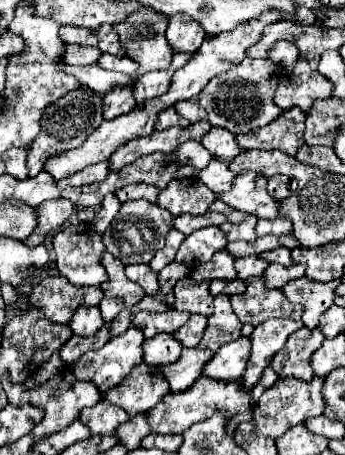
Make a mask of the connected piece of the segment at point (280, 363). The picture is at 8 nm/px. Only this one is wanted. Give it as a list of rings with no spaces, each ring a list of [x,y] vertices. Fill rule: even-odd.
[[[299,328],[289,336],[285,348],[277,352],[271,360],[273,370],[279,374],[279,378],[299,378],[299,380],[311,380],[313,370],[311,370],[311,354],[321,346],[325,336],[319,330],[309,330],[309,328]]]

